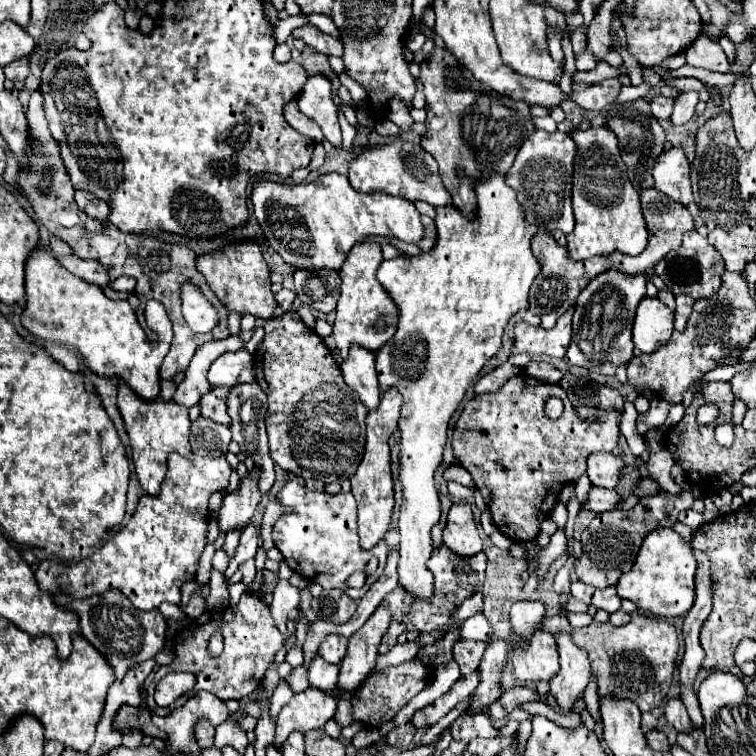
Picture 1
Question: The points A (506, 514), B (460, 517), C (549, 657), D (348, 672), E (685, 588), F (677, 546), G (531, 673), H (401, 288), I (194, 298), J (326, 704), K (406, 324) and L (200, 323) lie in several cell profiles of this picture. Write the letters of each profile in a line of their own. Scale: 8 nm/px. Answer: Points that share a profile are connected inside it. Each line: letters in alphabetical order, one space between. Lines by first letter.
A
B
C G
D
E F
H K
I L
J

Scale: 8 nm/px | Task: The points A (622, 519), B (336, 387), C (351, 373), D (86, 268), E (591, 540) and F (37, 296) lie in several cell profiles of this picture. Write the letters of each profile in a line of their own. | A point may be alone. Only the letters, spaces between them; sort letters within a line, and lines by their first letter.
A E
B
C
D
F

